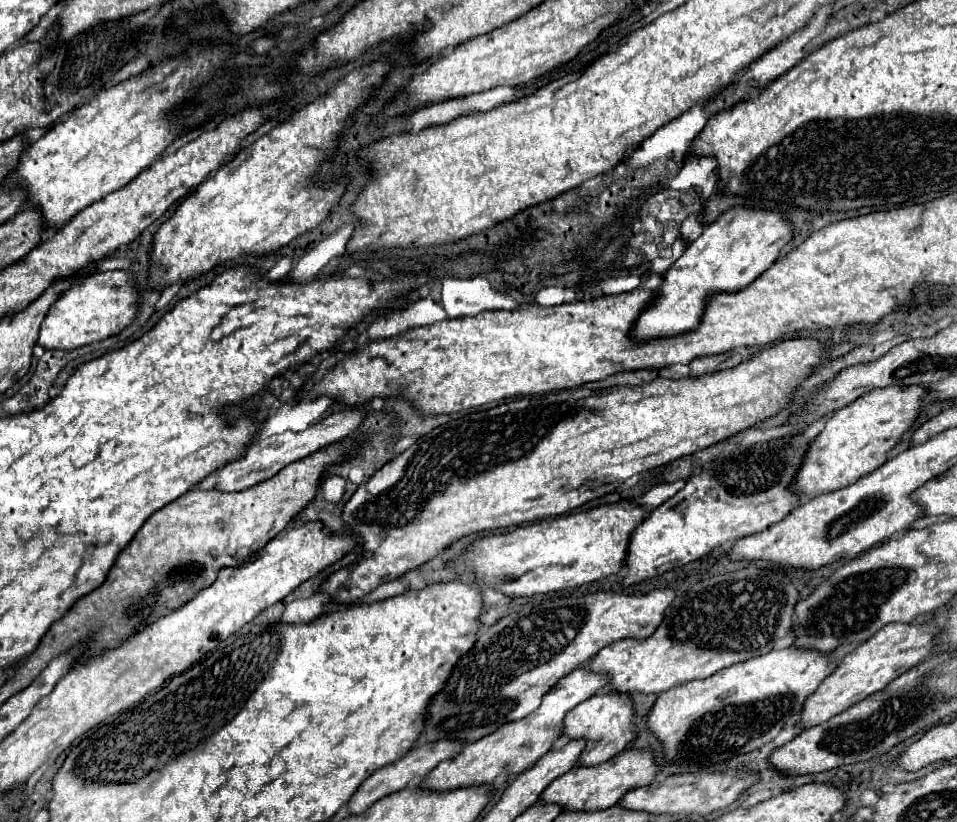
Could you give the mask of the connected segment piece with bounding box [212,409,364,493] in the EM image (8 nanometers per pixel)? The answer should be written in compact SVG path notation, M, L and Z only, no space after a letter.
M350 409L350 411L340 411L340 413L334 413L330 417L326 417L324 421L320 423L314 423L310 425L308 429L304 431L286 431L282 435L272 435L272 437L262 437L260 441L254 441L248 445L246 449L246 455L238 461L232 461L224 467L220 467L218 471L214 471L212 475L218 479L216 483L216 491L240 491L240 489L248 489L272 475L276 475L280 469L284 469L286 465L298 461L298 459L304 459L306 455L312 455L316 453L318 449L330 445L330 443L336 443L344 437L348 437L362 421L364 413L360 409Z

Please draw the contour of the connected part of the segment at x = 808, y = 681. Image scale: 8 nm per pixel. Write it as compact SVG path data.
M772 651L764 657L756 657L752 661L744 661L740 665L722 669L720 673L714 673L708 679L688 681L676 689L660 693L650 713L646 715L646 727L658 737L662 745L664 765L688 765L692 771L722 765L738 753L750 753L770 743L788 723L792 723L792 719L802 711L806 697L816 691L816 687L826 675L830 675L832 669L834 667L828 665L828 655L816 651Z

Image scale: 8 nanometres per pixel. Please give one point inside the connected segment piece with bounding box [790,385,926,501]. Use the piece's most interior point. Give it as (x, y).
(856, 439)

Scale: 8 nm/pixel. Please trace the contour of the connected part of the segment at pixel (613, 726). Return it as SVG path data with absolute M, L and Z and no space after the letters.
M604 691L602 695L594 695L566 713L562 735L568 739L584 739L586 747L580 753L578 765L594 767L612 759L616 753L624 751L626 745L634 739L636 731L632 725L632 717L634 717L634 709L626 695Z

